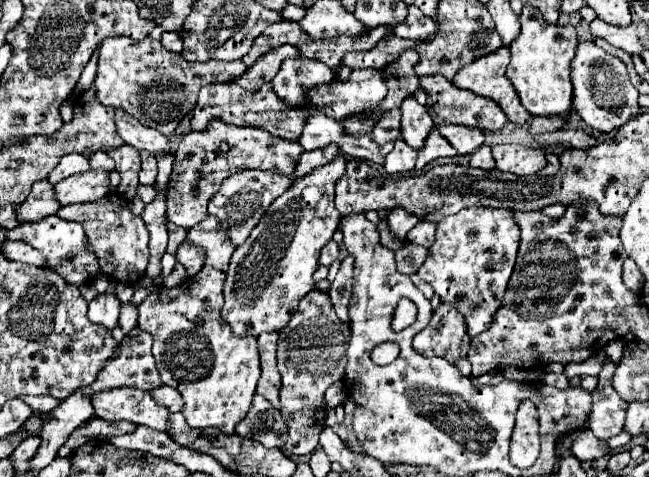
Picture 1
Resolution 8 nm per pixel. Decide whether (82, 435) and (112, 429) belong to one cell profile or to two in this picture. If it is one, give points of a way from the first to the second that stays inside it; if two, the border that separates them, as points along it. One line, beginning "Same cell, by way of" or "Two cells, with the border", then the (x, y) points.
Same cell, by way of (97, 426)

